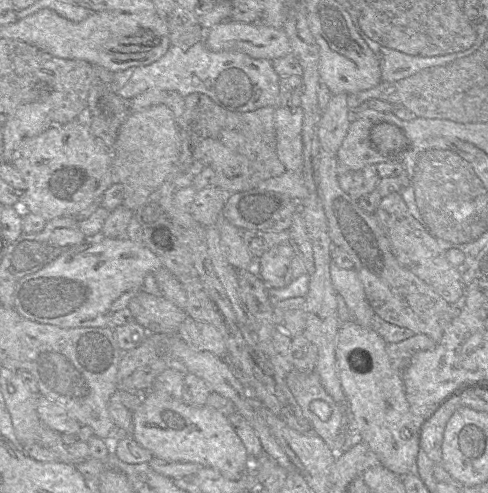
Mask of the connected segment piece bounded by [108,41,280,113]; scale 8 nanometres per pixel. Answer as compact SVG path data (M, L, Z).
M201 41L188 50L182 50L170 45L168 51L154 63L147 66L132 67L114 73L108 87L125 101L131 100L150 88L175 92L183 98L193 93L200 93L208 96L217 105L228 111L246 113L264 107L279 108L279 82L280 77L275 72L272 61L266 59L254 59L237 51L212 52L208 50L204 42Z

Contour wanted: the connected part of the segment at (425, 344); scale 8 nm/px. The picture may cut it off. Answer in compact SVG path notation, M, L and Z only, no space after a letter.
M416 334L398 343L387 343L386 352L392 367L402 374L414 354L432 350L435 346L436 343L429 336Z

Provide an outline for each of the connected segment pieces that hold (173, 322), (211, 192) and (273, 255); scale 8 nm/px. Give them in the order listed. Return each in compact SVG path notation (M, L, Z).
M142 290L130 300L128 308L134 321L148 333L175 335L187 317L183 309L163 296L154 296Z
M216 187L196 192L189 214L205 227L215 226L224 206L222 191Z
M291 245L273 246L259 258L259 277L270 288L283 288L291 281L290 263L295 253Z

